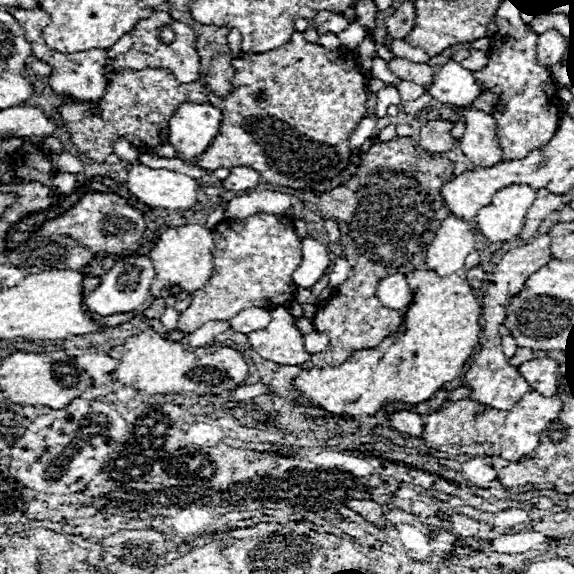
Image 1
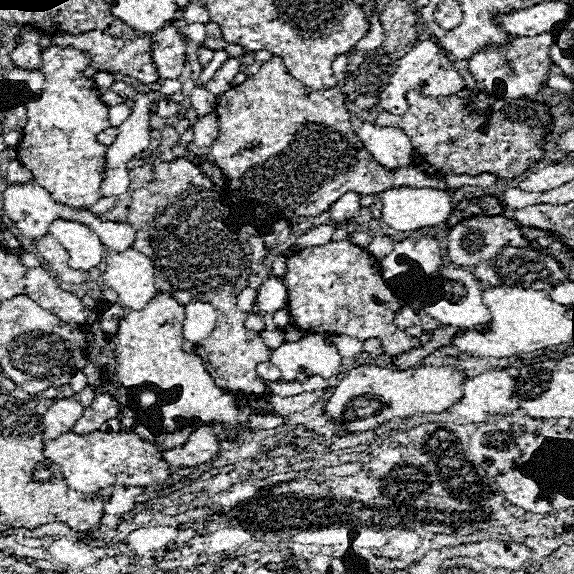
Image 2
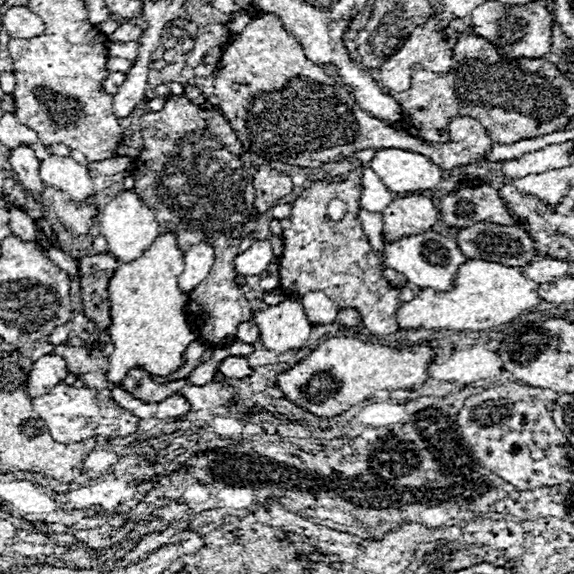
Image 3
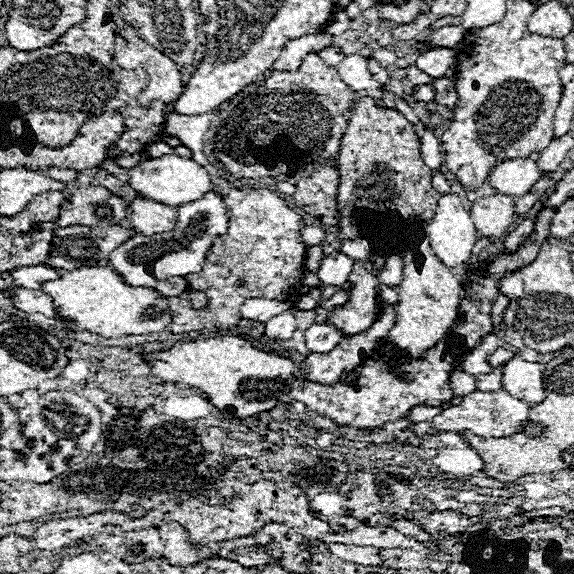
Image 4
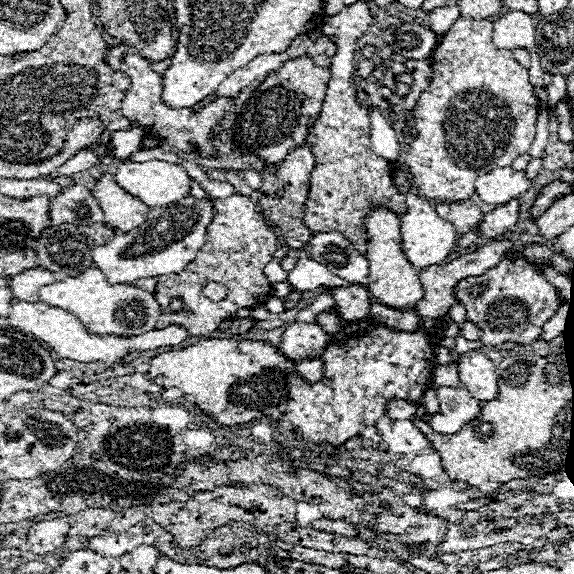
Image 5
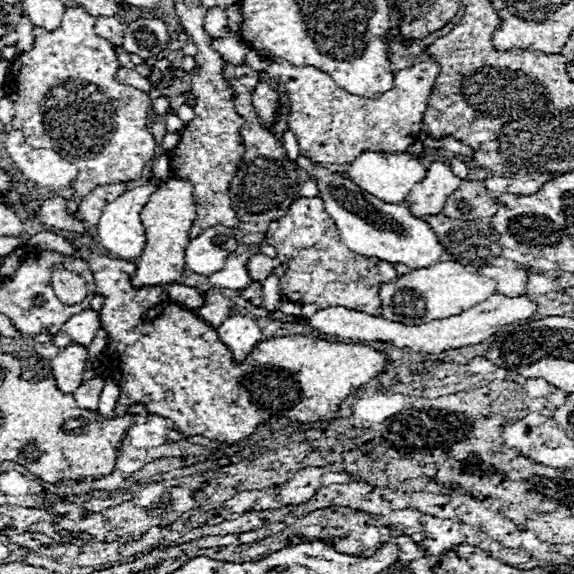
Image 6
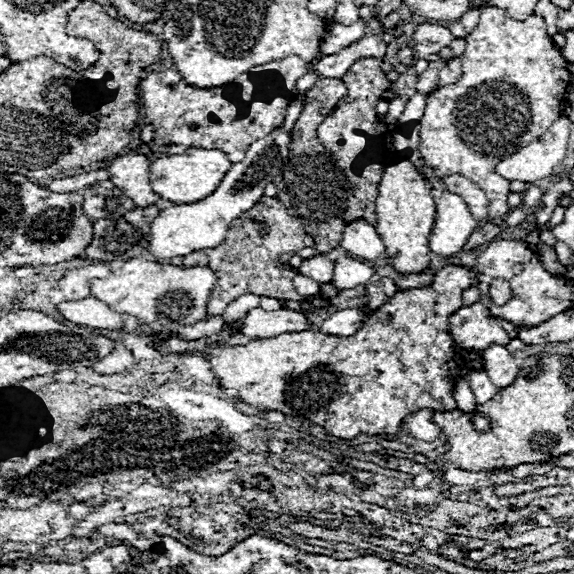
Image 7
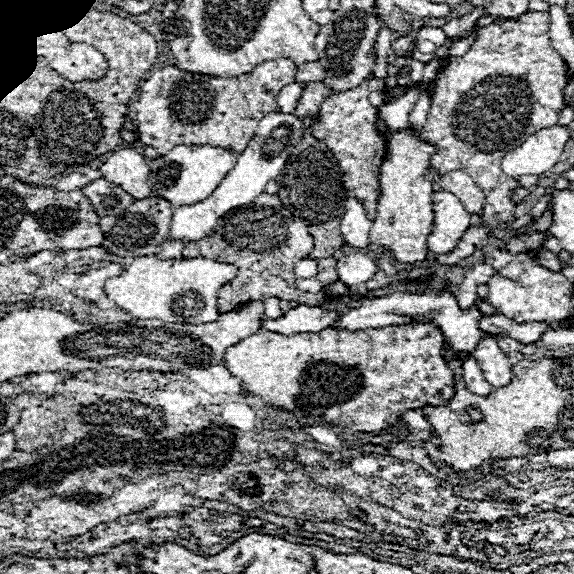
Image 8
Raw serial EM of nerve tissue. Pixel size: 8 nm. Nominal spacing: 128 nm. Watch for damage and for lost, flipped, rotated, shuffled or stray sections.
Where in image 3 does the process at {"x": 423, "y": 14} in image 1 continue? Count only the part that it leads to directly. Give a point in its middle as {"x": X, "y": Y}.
{"x": 119, "y": 5}

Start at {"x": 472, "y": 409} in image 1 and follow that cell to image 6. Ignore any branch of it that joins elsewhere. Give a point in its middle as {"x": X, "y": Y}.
{"x": 86, "y": 397}

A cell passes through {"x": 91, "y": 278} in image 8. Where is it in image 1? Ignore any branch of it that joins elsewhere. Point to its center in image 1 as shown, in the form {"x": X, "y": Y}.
{"x": 9, "y": 277}

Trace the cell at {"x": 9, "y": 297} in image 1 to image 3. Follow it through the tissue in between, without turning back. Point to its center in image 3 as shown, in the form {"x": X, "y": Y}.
{"x": 486, "y": 294}

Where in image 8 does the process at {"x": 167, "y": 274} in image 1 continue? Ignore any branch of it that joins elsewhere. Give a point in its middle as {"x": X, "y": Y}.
{"x": 127, "y": 168}

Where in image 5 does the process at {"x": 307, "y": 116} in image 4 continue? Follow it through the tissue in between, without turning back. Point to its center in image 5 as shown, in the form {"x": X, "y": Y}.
{"x": 279, "y": 116}

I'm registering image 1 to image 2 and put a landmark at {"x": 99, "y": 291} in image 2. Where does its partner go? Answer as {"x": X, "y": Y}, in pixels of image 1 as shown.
{"x": 485, "y": 253}

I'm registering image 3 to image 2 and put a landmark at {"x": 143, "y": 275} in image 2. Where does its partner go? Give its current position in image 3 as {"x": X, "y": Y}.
{"x": 138, "y": 229}

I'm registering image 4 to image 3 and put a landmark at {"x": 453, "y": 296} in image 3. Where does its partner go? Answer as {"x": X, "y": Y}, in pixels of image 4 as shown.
{"x": 112, "y": 303}

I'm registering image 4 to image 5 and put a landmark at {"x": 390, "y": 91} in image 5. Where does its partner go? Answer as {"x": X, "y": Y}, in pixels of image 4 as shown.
{"x": 410, "y": 89}

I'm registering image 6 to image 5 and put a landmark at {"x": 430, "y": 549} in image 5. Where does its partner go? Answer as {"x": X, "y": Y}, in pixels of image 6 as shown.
{"x": 119, "y": 545}

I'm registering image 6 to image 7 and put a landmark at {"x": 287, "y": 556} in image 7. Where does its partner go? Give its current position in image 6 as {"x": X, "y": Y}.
{"x": 286, "y": 556}

